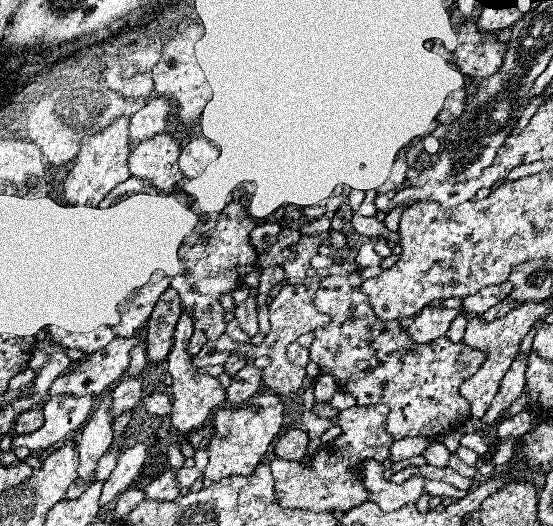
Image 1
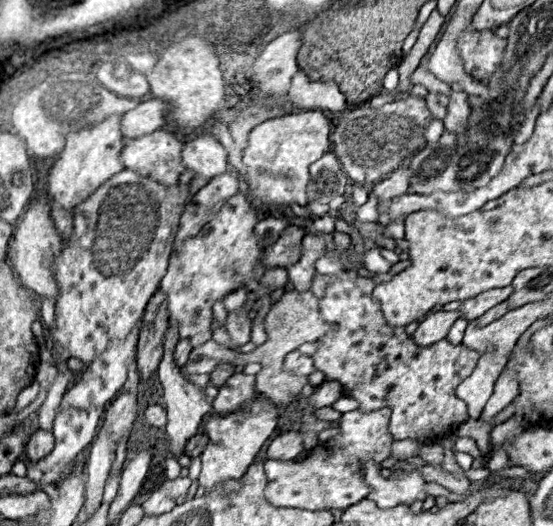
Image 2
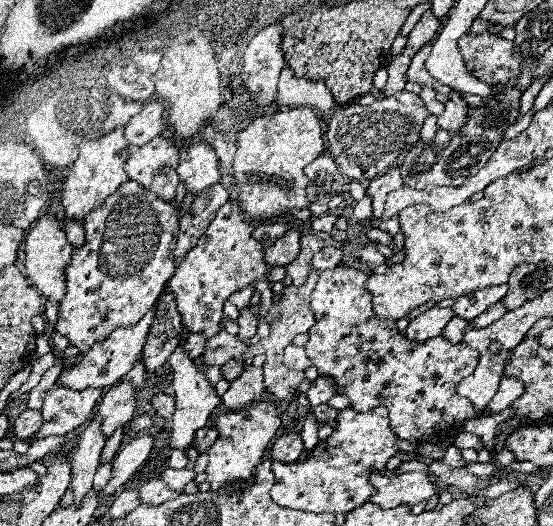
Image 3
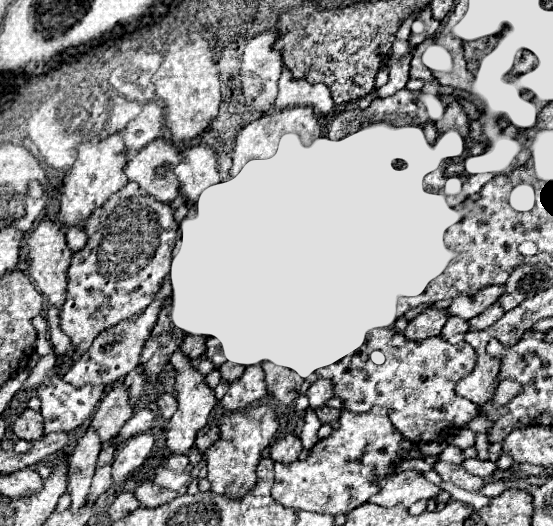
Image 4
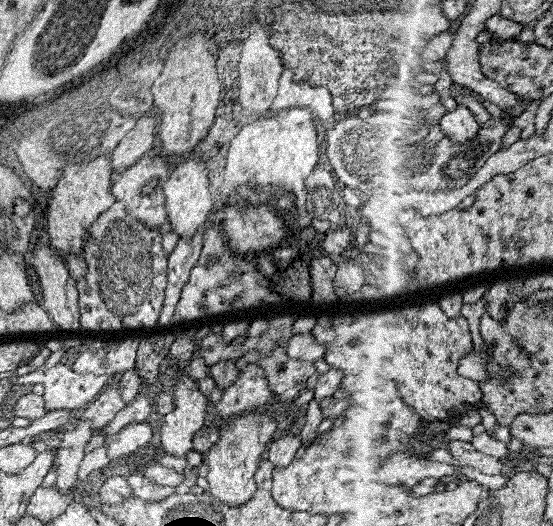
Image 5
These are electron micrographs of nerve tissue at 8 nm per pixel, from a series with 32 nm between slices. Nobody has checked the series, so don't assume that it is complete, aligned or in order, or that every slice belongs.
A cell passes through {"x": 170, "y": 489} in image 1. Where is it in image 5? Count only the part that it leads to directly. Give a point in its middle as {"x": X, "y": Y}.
{"x": 143, "y": 491}

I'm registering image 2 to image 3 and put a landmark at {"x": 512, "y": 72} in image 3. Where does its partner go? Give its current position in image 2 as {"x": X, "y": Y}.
{"x": 509, "y": 71}

